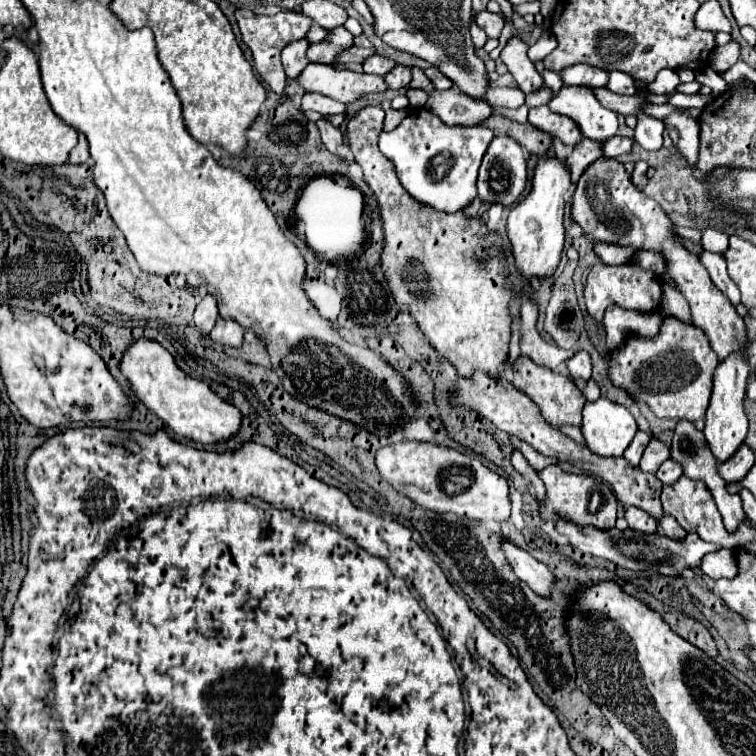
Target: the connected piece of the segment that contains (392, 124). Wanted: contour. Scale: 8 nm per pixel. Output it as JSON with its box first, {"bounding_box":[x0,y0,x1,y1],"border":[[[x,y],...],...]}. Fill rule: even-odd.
{"bounding_box":[381,102,409,132],"border":[[[381,102],[381,108],[385,110],[385,124],[383,124],[383,130],[385,132],[391,132],[391,130],[395,130],[397,126],[399,126],[399,122],[409,114],[407,110],[395,110],[393,106],[391,106],[391,102]]]}

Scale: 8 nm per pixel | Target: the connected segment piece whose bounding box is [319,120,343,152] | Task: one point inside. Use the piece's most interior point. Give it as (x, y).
(333, 135)

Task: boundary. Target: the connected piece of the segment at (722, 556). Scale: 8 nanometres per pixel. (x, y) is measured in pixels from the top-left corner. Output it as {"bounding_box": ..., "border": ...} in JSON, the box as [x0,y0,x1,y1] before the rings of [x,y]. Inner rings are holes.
{"bounding_box":[701,550,737,580],"border":[[[717,550],[707,554],[701,560],[701,572],[713,580],[717,578],[733,578],[737,574],[737,562],[735,562],[735,554],[733,550]]]}

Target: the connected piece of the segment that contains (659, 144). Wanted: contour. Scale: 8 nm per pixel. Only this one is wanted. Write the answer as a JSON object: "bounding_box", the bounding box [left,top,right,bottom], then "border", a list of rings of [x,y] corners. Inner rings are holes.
{"bounding_box":[635,114,665,150],"border":[[[641,114],[637,118],[635,142],[641,144],[645,150],[659,150],[659,148],[663,148],[663,130],[665,130],[663,122],[659,122],[653,116]]]}

